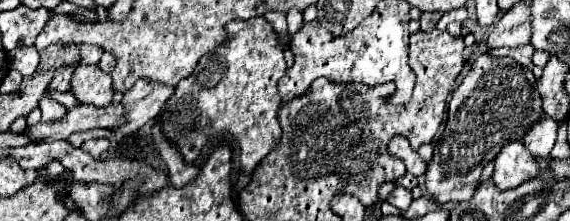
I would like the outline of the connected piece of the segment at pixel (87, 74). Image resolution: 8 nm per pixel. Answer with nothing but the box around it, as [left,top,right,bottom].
[71,65,113,107]

